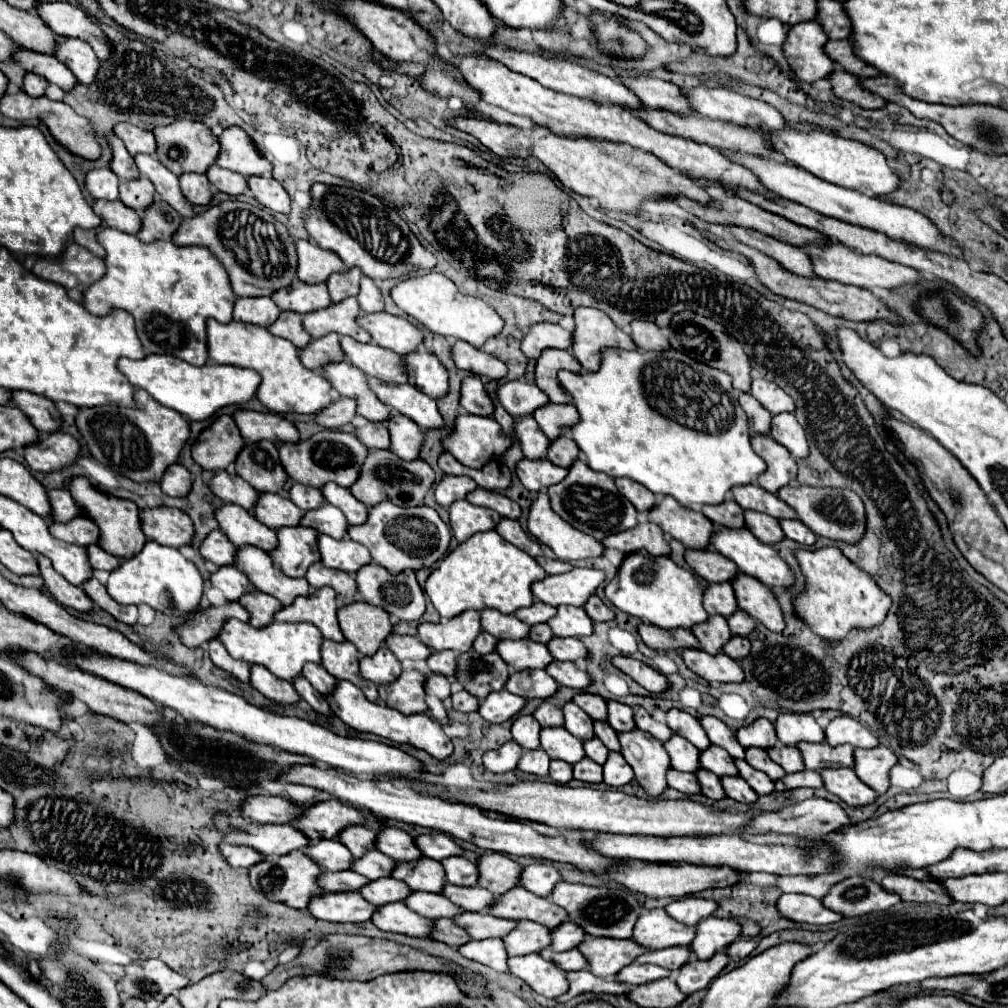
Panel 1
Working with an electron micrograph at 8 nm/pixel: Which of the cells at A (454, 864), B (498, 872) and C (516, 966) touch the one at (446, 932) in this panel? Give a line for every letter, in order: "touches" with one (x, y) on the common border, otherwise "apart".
A: apart
B: apart
C: apart

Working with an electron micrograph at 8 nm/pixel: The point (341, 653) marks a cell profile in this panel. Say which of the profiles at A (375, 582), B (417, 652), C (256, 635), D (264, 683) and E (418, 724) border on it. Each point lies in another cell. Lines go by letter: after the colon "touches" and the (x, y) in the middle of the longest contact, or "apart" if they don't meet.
A: apart
B: apart
C: touches (320, 652)
D: apart
E: touches (360, 689)

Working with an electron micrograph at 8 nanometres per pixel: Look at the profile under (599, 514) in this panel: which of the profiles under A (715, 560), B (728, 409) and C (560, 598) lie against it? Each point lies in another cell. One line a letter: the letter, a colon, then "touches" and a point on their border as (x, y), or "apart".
A: apart
B: touches (596, 470)
C: apart

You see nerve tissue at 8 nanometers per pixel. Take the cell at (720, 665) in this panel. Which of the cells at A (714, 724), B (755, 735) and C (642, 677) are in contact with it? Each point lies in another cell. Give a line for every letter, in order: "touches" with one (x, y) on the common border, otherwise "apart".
A: apart
B: apart
C: apart

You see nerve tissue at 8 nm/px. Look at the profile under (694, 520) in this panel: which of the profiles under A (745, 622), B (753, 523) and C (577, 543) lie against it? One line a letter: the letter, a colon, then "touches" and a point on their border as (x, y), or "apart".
A: apart
B: apart
C: apart

